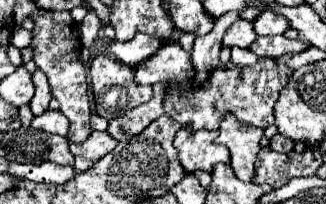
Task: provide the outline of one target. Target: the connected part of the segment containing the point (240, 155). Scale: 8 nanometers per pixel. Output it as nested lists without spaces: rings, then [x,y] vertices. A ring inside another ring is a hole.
[[[228,114],[218,130],[218,140],[230,150],[230,166],[234,174],[242,182],[252,182],[254,174],[254,160],[260,152],[260,138],[264,136],[264,130],[256,126],[248,126],[238,122],[234,114]]]

